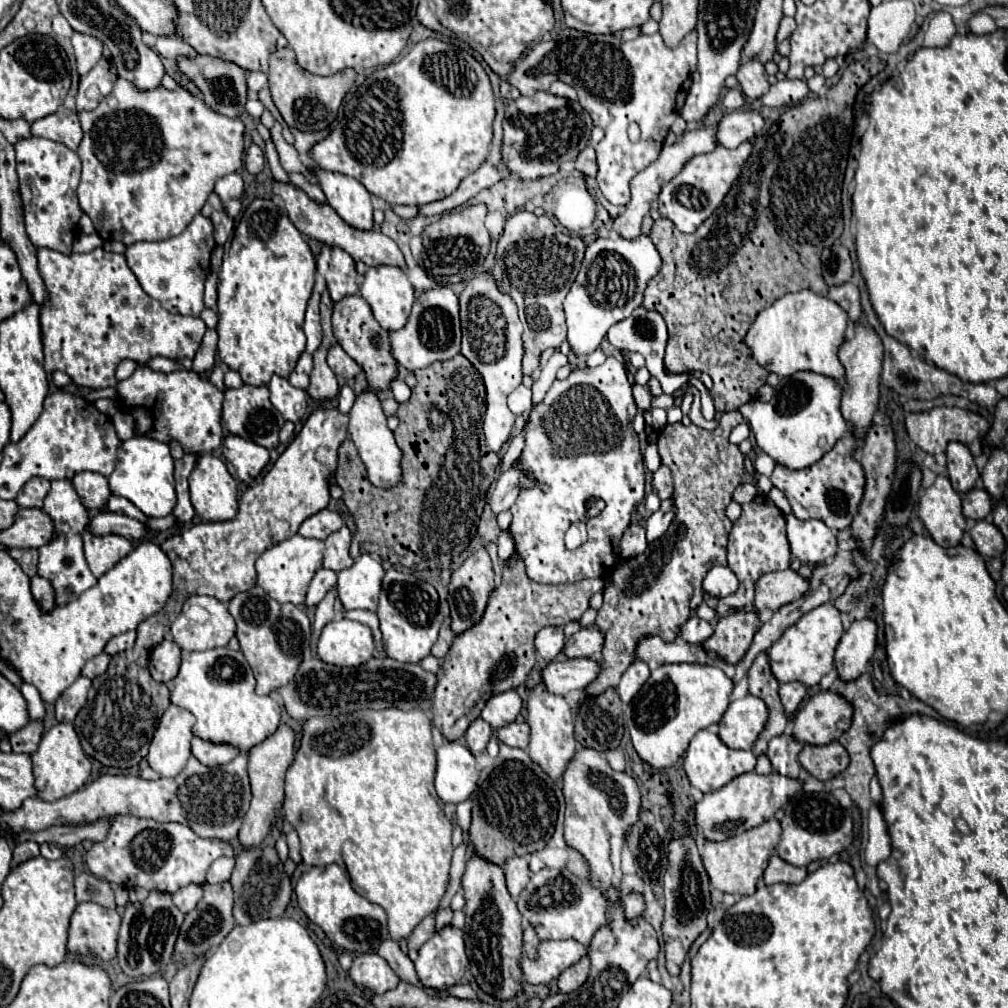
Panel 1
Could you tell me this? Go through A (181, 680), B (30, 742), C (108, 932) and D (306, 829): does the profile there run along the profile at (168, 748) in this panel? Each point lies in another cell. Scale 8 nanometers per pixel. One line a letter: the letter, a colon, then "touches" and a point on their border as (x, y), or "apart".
A: touches (190, 713)
B: apart
C: apart
D: apart

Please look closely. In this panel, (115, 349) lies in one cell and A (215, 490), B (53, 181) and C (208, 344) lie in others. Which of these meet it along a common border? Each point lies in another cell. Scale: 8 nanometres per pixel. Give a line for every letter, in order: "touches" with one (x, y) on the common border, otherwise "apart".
A: apart
B: touches (55, 250)
C: touches (200, 343)

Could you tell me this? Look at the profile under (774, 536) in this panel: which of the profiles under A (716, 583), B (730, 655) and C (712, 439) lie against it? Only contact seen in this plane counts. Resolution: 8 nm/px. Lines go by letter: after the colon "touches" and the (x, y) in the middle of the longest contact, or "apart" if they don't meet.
A: touches (737, 582)
B: touches (742, 609)
C: touches (727, 543)

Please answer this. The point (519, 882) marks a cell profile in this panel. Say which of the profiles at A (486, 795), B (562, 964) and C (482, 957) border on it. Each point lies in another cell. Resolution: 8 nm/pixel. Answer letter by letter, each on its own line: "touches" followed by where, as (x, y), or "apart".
A: touches (513, 856)
B: apart
C: touches (505, 884)

